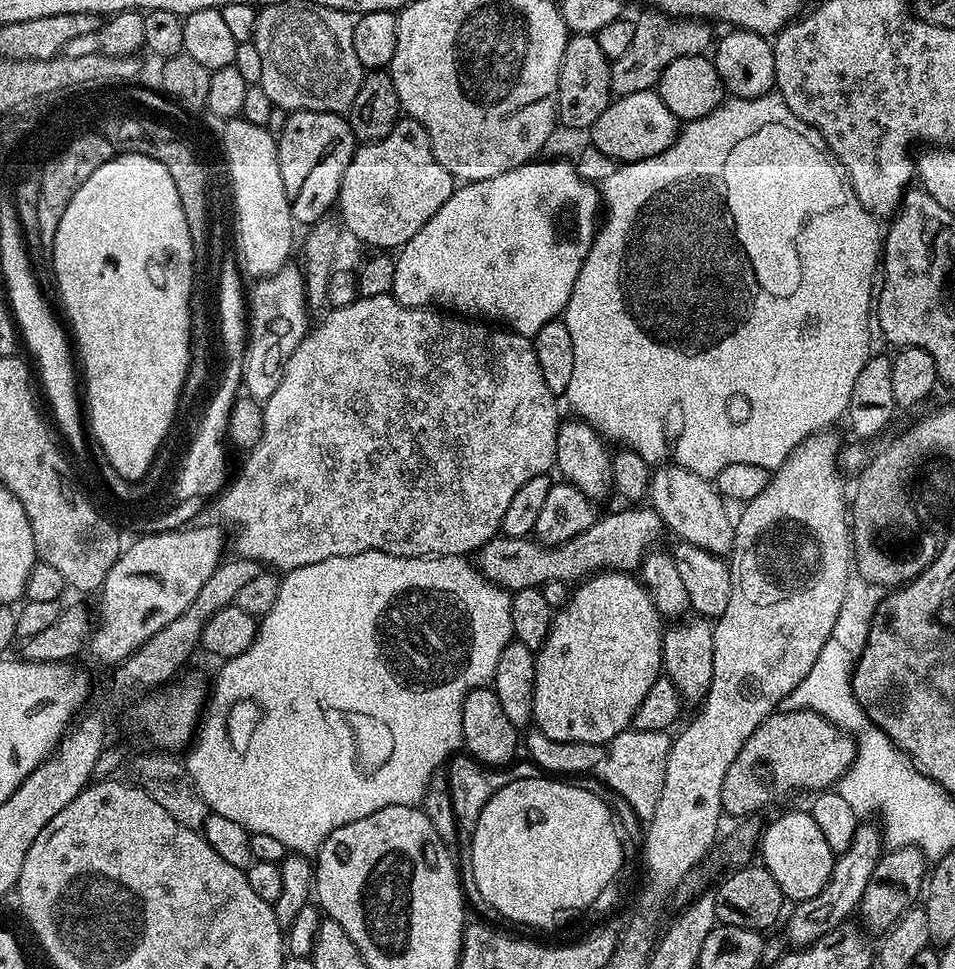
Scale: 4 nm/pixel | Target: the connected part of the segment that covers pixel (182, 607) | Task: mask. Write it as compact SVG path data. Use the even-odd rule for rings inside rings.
M185 526L174 532L153 532L151 534L141 535L141 540L136 540L132 545L125 547L121 551L119 558L114 562L114 566L110 570L110 574L106 574L106 582L102 591L99 593L100 599L100 616L95 621L90 637L90 652L92 648L92 656L100 664L112 664L111 666L119 666L133 656L140 647L143 646L150 638L154 638L154 634L158 634L160 630L166 626L170 626L170 622L174 622L180 614L188 609L194 602L194 598L198 598L198 590L202 590L202 586L206 582L206 578L210 578L210 574L214 574L214 570L222 562L224 552L224 536L216 528L196 528L197 526Z

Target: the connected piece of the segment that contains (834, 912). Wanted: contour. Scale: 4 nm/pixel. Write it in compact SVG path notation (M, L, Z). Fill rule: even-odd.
M861 823L854 836L854 842L850 844L850 850L841 852L835 857L827 886L814 898L801 900L793 907L796 909L793 910L792 917L791 912L787 917L788 936L796 943L793 945L807 946L815 943L816 940L840 927L851 917L848 916L851 912L853 915L859 909L862 894L866 894L866 886L870 886L874 870L886 848L881 829L873 824Z

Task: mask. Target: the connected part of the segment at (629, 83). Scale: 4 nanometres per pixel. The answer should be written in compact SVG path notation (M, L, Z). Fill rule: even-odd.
M647 11L640 17L635 17L634 39L626 54L611 61L610 86L616 96L638 94L638 90L655 89L670 62L678 62L678 58L703 56L713 47L711 23L695 18L677 18L668 15L667 12Z

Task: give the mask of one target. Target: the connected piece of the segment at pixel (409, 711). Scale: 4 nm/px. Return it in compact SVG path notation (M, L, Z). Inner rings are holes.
M363 552L353 556L339 556L338 558L326 558L326 562L314 562L314 566L302 566L293 572L284 572L280 580L280 589L276 595L274 606L262 618L256 633L256 638L250 650L246 654L240 654L238 658L223 661L219 665L220 673L216 676L216 685L211 685L210 695L206 700L206 707L202 713L202 719L198 725L198 731L194 737L194 743L187 749L186 771L196 793L204 799L209 813L230 818L238 822L238 826L245 828L252 834L270 834L277 842L282 842L285 850L292 854L315 854L319 852L324 839L338 826L346 826L350 822L358 822L358 818L366 818L366 814L374 814L374 810L382 810L386 806L416 806L424 799L424 793L436 771L447 765L453 754L461 751L464 739L462 738L462 706L466 702L466 694L470 694L475 688L491 685L494 674L498 670L498 658L502 658L502 650L513 643L512 615L510 606L512 597L505 589L486 580L479 567L471 564L468 556L391 556L385 552Z

